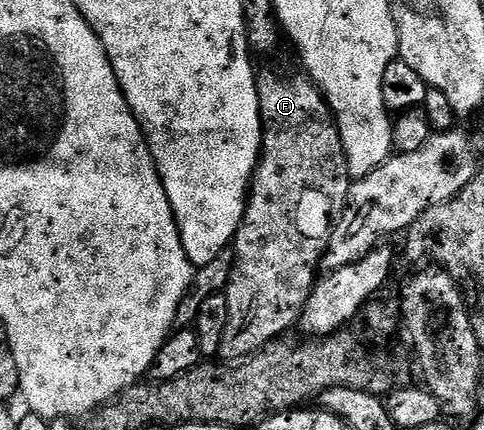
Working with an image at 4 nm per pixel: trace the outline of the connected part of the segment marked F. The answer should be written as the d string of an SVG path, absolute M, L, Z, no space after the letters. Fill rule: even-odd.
M261 70L256 77L264 144L260 147L260 160L252 174L248 204L244 206L244 216L236 230L232 272L223 292L226 297L226 329L222 332L219 358L224 361L239 361L255 355L267 343L288 333L284 331L299 324L321 270L324 254L328 252L332 226L338 222L346 205L350 176L336 119L320 88L307 74L299 74Z

